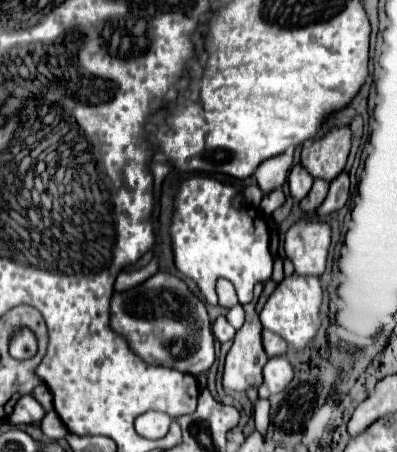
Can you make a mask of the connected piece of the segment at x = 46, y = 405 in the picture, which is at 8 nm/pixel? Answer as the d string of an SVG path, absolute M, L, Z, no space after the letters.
M45 384L37 386L37 390L33 392L33 398L43 406L43 410L45 410L45 412L53 410L53 394L51 394L51 390L49 390Z

